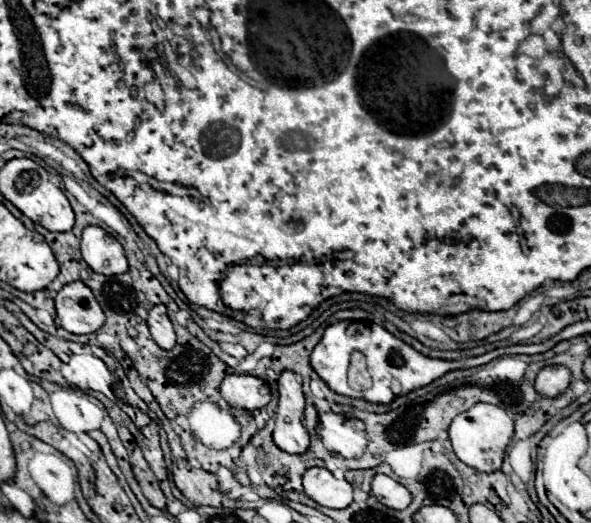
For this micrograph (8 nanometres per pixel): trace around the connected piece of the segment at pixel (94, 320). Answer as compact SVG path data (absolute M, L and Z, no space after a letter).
M70 282L56 294L60 326L72 334L92 334L104 324L104 312L84 282Z

